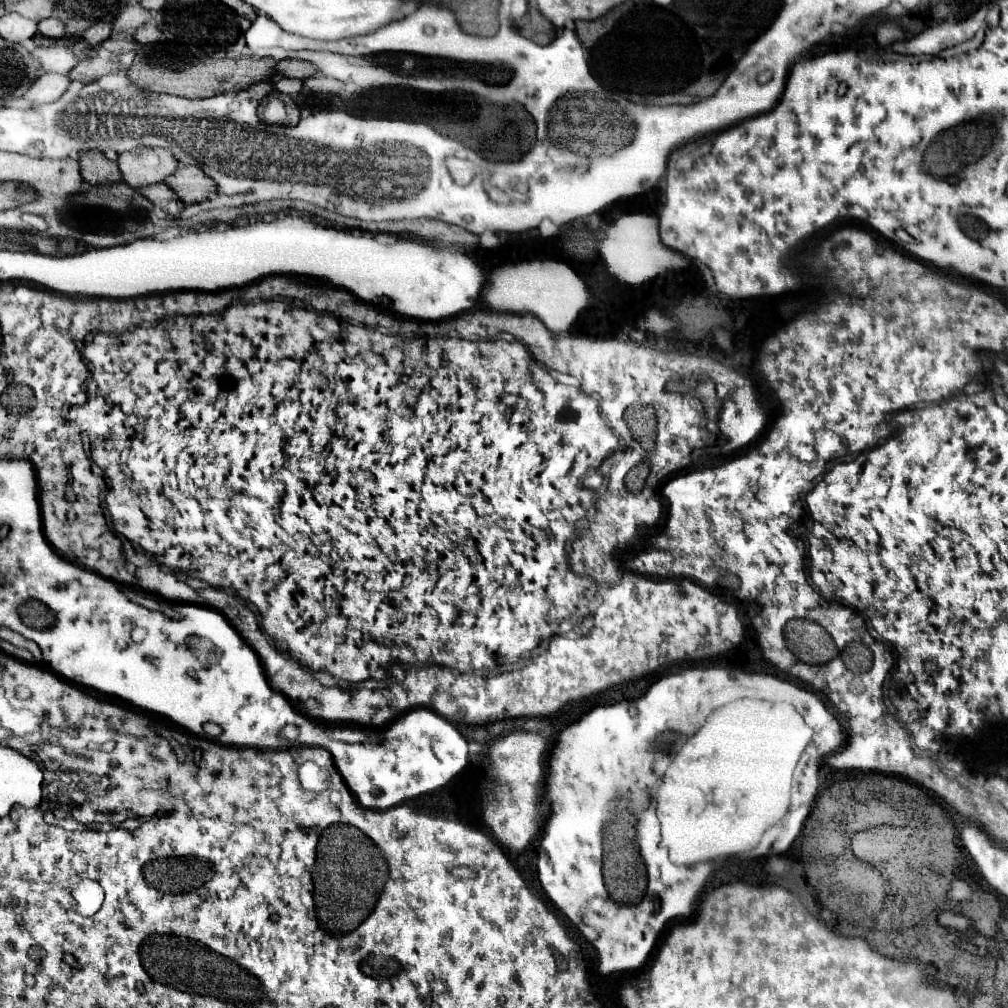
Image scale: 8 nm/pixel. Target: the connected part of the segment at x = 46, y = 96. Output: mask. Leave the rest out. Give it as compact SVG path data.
M44 73L32 83L32 87L24 93L24 99L30 101L32 105L44 105L56 101L70 85L70 79L66 75L56 75L56 73Z

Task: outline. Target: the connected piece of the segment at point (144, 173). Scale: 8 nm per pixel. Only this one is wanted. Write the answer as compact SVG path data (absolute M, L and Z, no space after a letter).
M152 149L156 153L156 159L148 157L142 159L138 151L130 151L130 153L122 153L118 159L118 167L122 171L122 179L134 187L138 181L140 185L154 185L154 183L162 183L168 175L172 175L178 167L176 157L168 151L168 149Z

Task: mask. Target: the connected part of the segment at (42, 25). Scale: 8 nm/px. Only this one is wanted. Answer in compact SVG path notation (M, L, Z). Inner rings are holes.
M42 19L38 23L38 33L42 33L44 37L52 37L58 39L64 35L64 23L58 19Z

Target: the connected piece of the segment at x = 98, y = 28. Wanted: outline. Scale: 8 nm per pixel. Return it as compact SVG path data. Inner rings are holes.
M96 23L96 25L92 25L90 29L86 29L82 33L82 39L88 45L98 45L98 43L106 41L110 37L110 33L112 33L112 25L108 25L108 23Z

